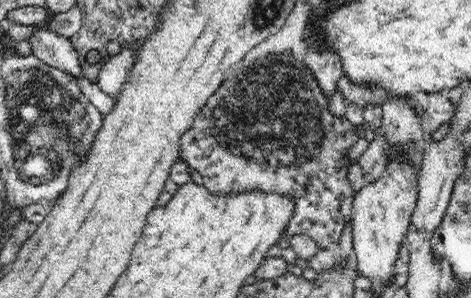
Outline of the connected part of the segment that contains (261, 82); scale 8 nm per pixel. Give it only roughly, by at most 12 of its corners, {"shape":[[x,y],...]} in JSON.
{"shape":[[291,50],[230,68],[180,140],[216,194],[338,249],[360,129]]}

